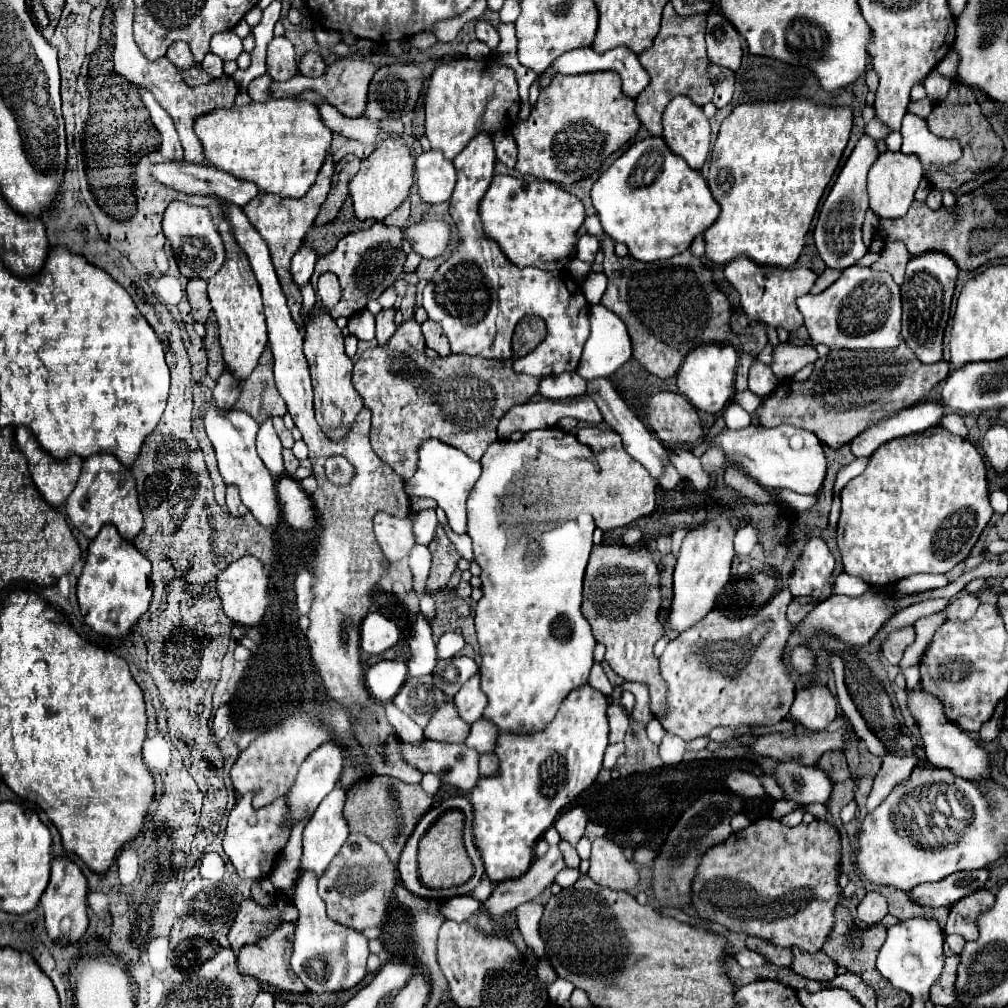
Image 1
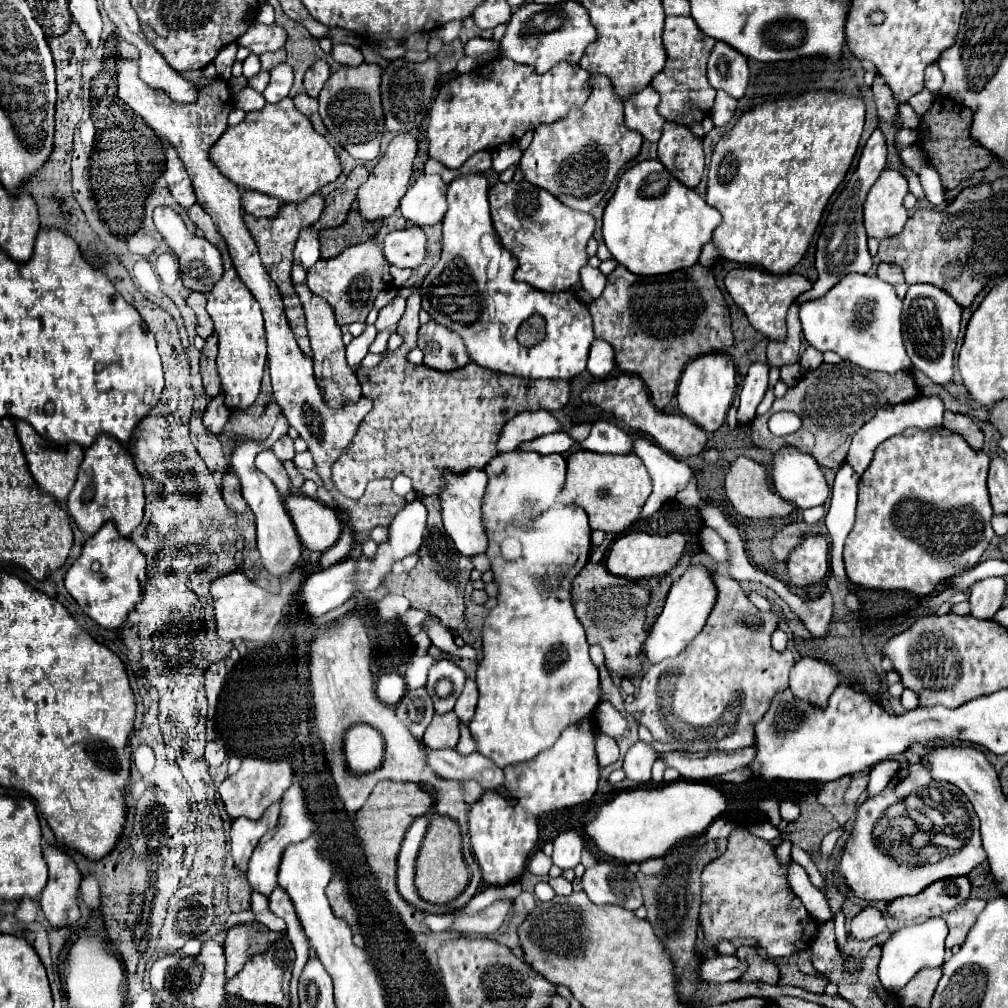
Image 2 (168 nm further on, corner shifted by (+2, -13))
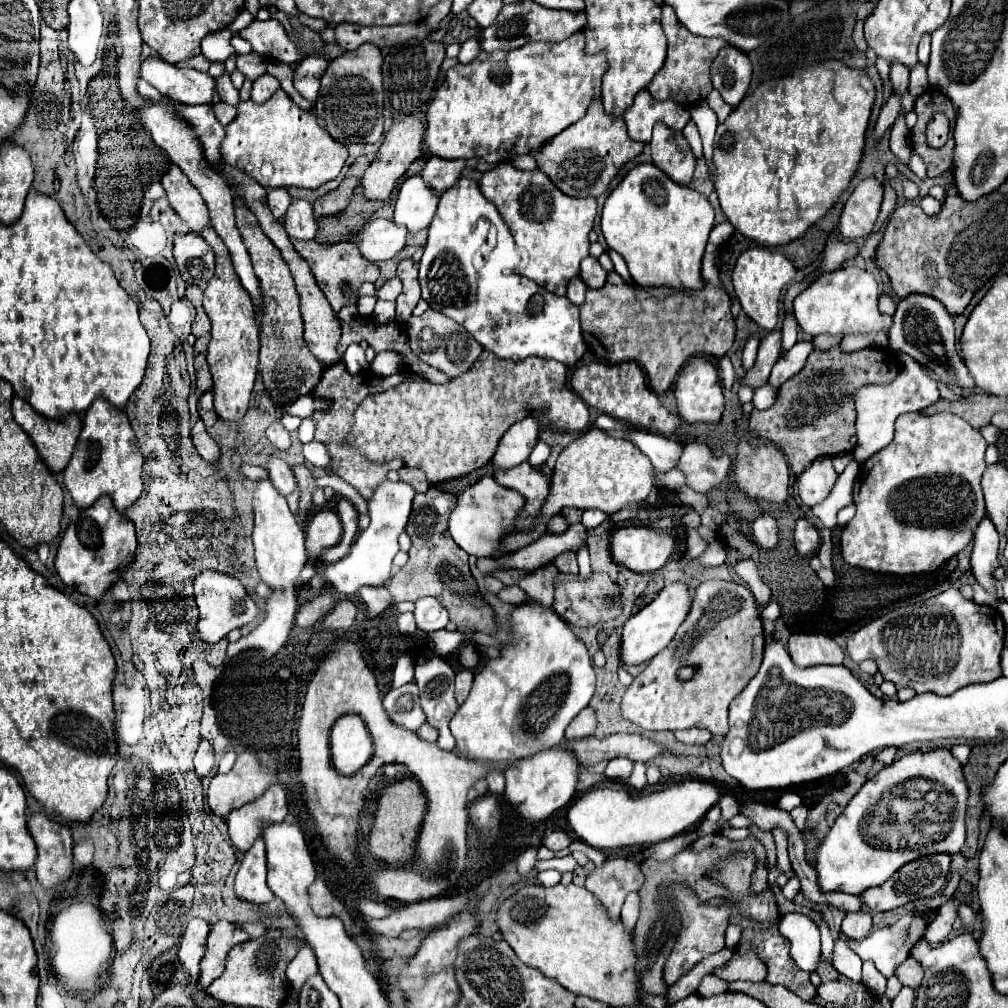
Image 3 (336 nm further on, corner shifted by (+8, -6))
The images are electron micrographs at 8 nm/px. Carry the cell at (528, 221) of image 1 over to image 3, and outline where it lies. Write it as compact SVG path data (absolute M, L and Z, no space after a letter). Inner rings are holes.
M508 161L500 163L492 171L484 173L484 177L480 179L480 191L486 195L486 199L490 203L494 203L494 207L502 215L504 223L508 225L516 245L528 253L528 265L522 267L518 273L536 281L540 287L544 287L556 295L564 295L566 283L580 273L580 261L588 255L588 247L590 247L588 233L594 227L596 199L592 199L592 197L588 197L588 199L566 197L560 189L556 189L552 185L552 181L544 173L520 171L520 169L512 167L512 163L508 163Z

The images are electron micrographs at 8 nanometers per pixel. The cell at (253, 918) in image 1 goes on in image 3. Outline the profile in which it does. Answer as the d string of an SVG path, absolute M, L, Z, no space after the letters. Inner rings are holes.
M218 921L212 925L208 943L206 943L206 955L202 957L202 973L200 973L200 987L206 989L214 979L218 979L226 967L226 953L238 945L248 941L250 935L240 929L234 923Z

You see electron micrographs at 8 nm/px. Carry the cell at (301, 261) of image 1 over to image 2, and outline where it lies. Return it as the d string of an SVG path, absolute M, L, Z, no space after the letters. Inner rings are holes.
M306 226L300 232L296 248L294 248L294 260L298 264L302 264L306 270L320 260L320 242L318 242L318 234L312 230L312 226Z

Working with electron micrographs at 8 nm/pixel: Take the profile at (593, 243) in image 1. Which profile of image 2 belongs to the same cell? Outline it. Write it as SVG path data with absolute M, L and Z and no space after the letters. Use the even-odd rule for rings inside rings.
M584 266L582 272L580 272L580 278L582 278L582 286L586 288L586 292L592 296L592 298L598 298L606 286L606 276L598 270L598 268L592 268L592 266Z

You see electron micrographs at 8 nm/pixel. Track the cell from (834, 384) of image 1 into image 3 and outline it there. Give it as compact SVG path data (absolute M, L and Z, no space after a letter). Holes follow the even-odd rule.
M838 347L830 351L812 351L804 369L778 389L776 403L770 409L754 409L750 413L750 433L758 433L758 437L772 441L786 455L790 469L798 475L818 457L854 449L854 389L892 383L898 371L900 365L896 355L878 347L854 353L842 353Z

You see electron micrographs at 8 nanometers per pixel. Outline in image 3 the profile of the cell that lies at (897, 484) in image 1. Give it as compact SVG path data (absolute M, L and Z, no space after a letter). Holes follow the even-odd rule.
M900 415L892 443L870 457L856 477L856 515L840 535L844 561L874 573L920 575L964 551L986 517L980 489L986 447L984 437L958 415Z

